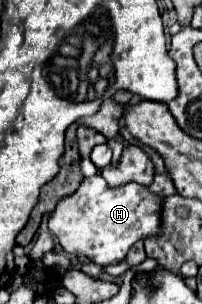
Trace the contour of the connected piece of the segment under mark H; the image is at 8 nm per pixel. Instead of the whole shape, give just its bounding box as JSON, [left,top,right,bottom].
[47,176,163,266]

